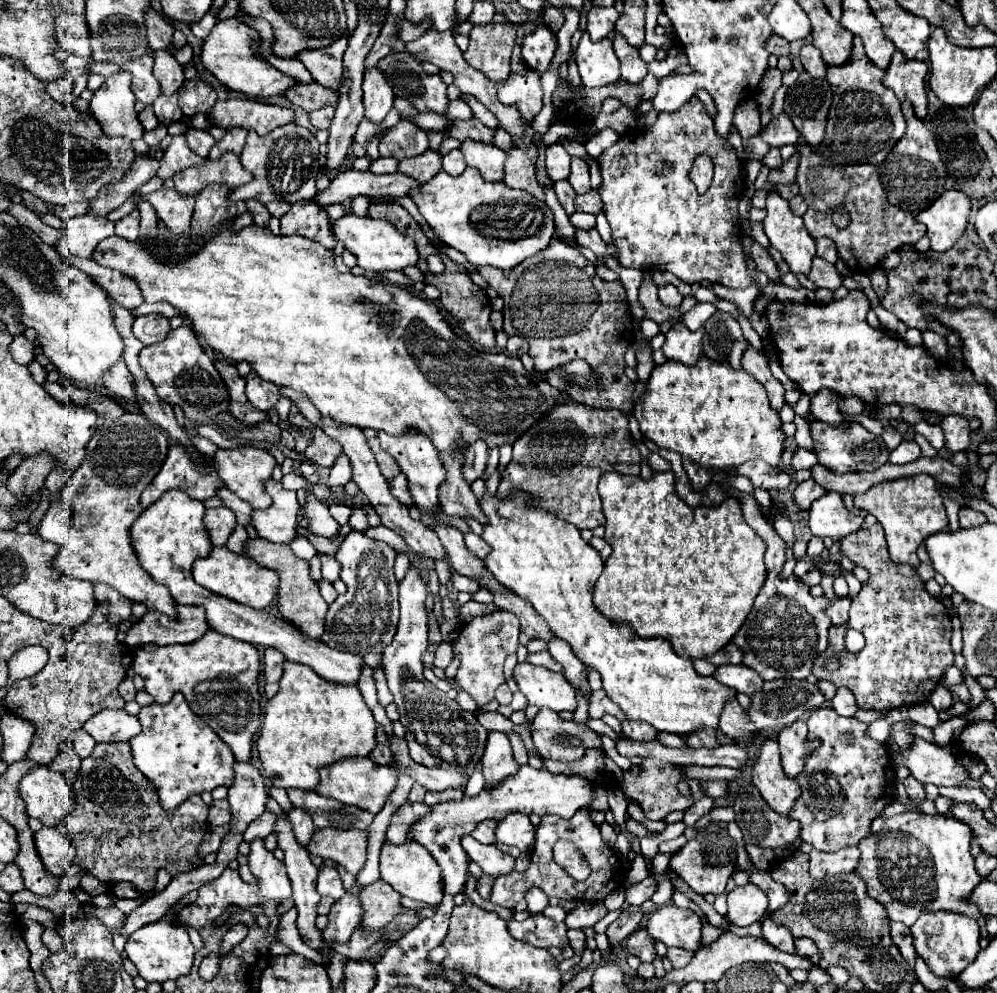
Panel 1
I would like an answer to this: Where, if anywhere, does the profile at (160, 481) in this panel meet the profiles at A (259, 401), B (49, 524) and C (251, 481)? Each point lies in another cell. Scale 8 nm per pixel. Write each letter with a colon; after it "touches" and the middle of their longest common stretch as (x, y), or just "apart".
A: apart
B: touches (153, 478)
C: touches (218, 475)

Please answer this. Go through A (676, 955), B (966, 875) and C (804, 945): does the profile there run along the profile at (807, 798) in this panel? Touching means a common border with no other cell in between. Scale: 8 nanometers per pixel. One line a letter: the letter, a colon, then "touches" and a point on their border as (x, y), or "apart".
A: apart
B: touches (869, 830)
C: apart

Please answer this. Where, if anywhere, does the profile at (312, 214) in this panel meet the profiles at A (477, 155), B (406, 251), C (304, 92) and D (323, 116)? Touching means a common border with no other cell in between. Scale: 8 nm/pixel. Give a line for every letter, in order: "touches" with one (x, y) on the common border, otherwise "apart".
A: apart
B: touches (332, 231)
C: apart
D: apart

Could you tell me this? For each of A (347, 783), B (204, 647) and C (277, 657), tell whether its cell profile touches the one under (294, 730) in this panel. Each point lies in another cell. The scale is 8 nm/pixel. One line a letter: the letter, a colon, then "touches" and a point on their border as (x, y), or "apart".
A: touches (333, 762)
B: touches (261, 722)
C: touches (281, 671)

